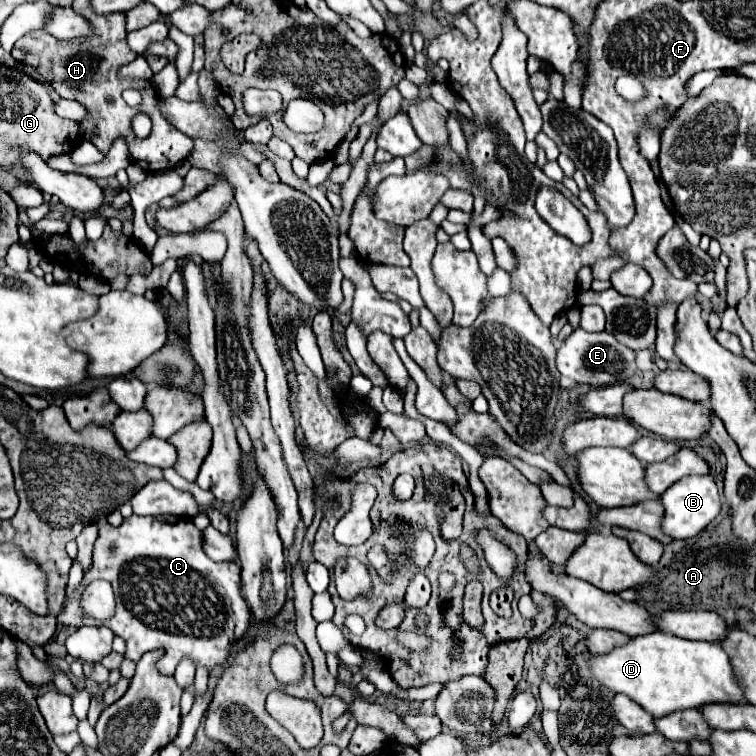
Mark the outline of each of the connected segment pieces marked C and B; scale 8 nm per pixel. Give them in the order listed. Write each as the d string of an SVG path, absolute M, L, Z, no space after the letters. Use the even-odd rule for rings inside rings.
M131 515L129 519L123 521L121 527L111 527L109 523L103 523L99 527L99 537L93 549L93 567L89 569L89 573L85 573L83 583L70 596L66 596L63 613L59 617L63 619L63 625L71 625L71 627L81 627L81 625L109 627L115 635L125 639L127 643L125 657L131 661L139 661L143 653L163 647L173 657L171 675L183 655L189 655L195 661L195 665L205 665L211 671L213 667L221 665L227 659L231 651L231 643L235 641L233 601L243 601L239 591L239 575L241 569L239 565L235 565L235 561L217 563L205 555L205 551L201 549L201 531L193 525L189 517ZM95 579L105 579L115 589L117 611L113 619L97 621L86 616L79 618L82 613L81 596L87 585Z
M693 475L693 477L683 477L677 483L673 483L661 497L663 501L663 519L661 519L661 531L669 535L671 539L689 539L695 537L701 529L705 529L719 513L721 501L719 501L719 491L711 475Z

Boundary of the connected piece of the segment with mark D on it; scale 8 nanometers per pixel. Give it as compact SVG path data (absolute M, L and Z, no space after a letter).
M653 631L631 637L623 647L611 649L611 653L591 653L587 665L601 685L613 693L627 695L653 717L695 709L713 701L743 701L729 657L719 645L707 641L687 641L663 631Z

